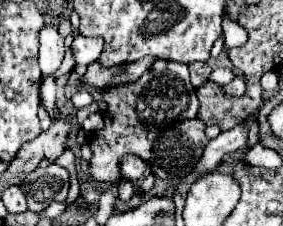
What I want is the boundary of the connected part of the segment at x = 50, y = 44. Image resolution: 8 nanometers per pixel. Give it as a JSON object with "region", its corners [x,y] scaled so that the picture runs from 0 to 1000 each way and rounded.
{"region":[[[191,115],[141,133],[141,310],[155,336],[191,327],[226,257],[226,177]]]}

